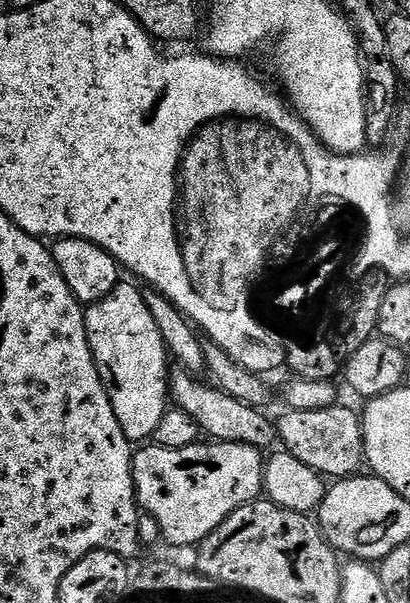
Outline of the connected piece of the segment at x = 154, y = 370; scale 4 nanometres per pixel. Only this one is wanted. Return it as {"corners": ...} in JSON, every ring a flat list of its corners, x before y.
{"corners":[[117,284,115,291,111,291,107,299,99,299,99,303,85,309,85,330,91,355,95,359,95,367,99,371,99,379,111,399,115,419,119,419,119,427,123,427,123,435,131,443,145,443,154,436,159,421,163,419,171,405,169,395,171,358,163,343,163,335,159,335,159,326,155,324,151,311,147,311,145,293,133,285,125,284]]}

